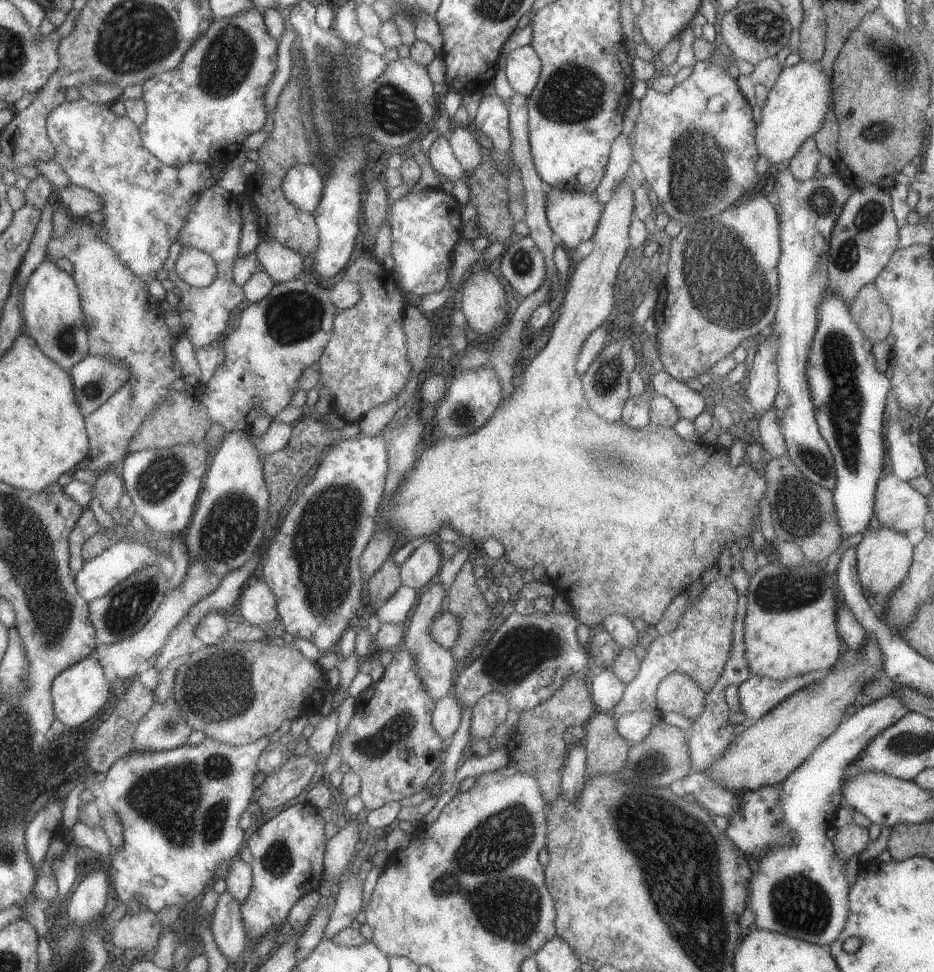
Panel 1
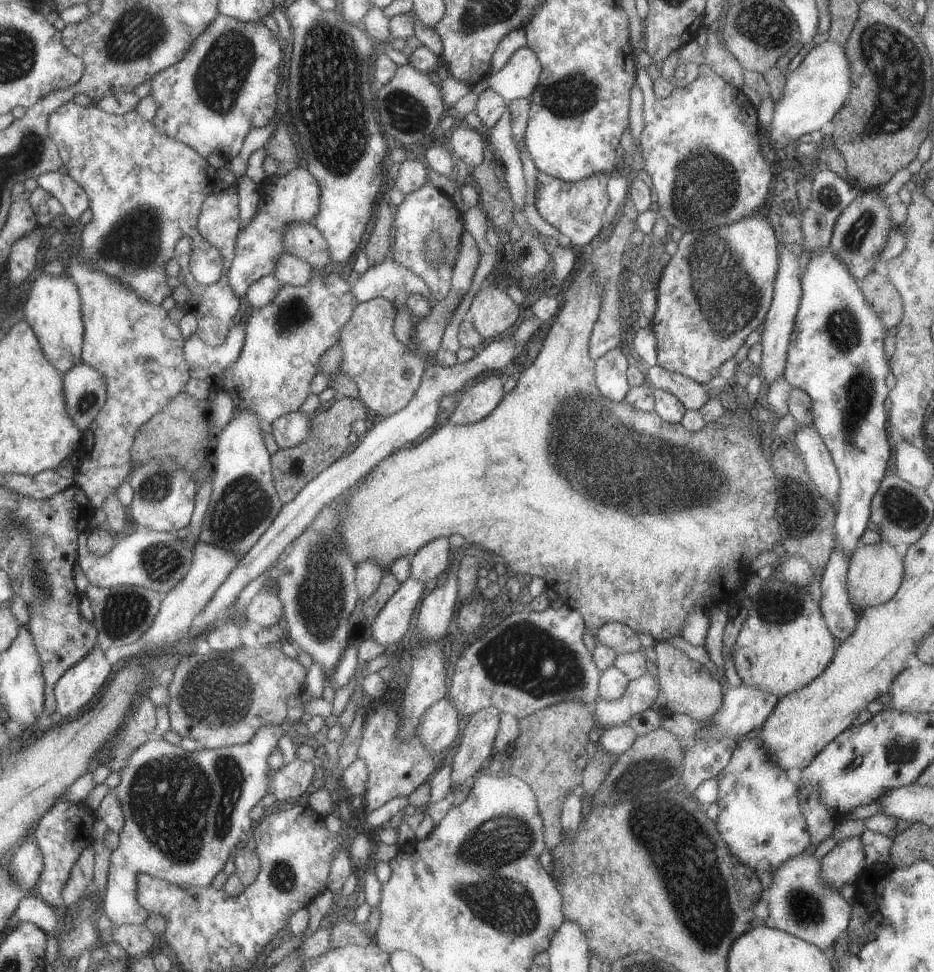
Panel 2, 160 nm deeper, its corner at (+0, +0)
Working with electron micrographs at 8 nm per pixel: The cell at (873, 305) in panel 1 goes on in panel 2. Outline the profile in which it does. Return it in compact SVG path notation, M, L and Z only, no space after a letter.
M869 271L861 280L859 288L866 301L875 309L879 320L888 330L897 326L902 317L902 300L887 275Z

